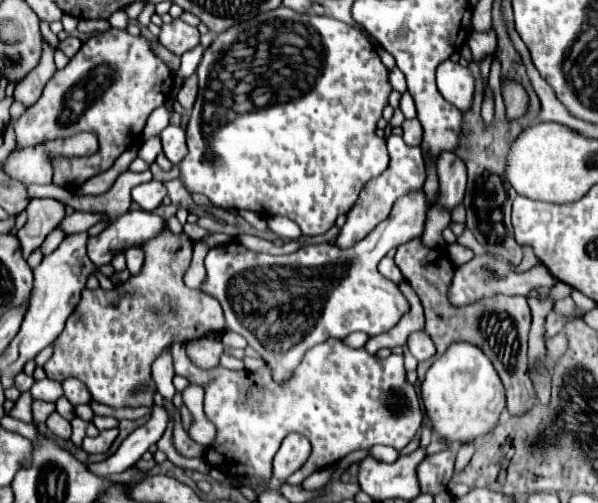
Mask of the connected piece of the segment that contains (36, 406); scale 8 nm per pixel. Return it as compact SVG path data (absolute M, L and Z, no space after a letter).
M32 401L32 413L34 413L34 423L42 425L46 417L54 411L54 403L48 401Z

